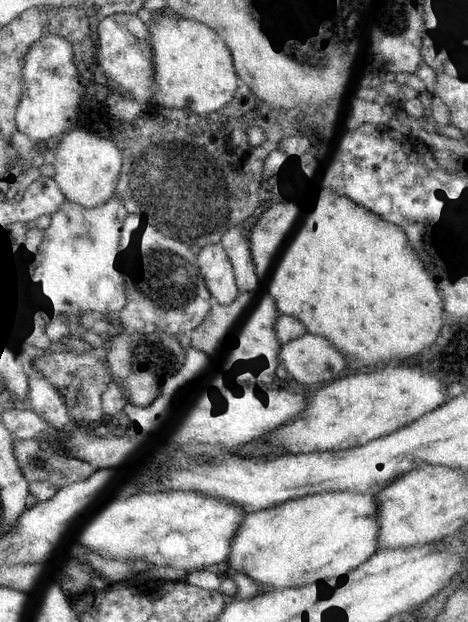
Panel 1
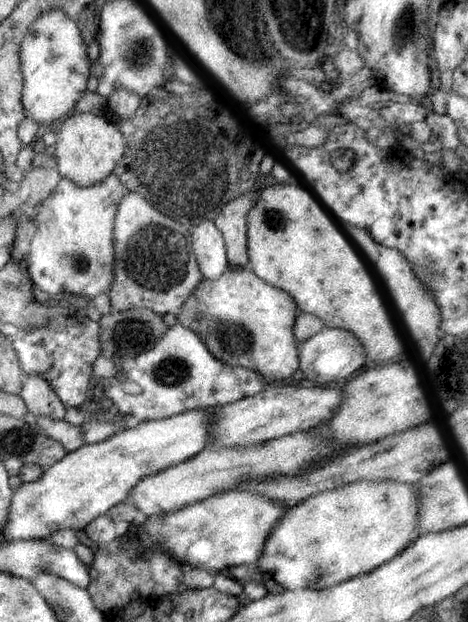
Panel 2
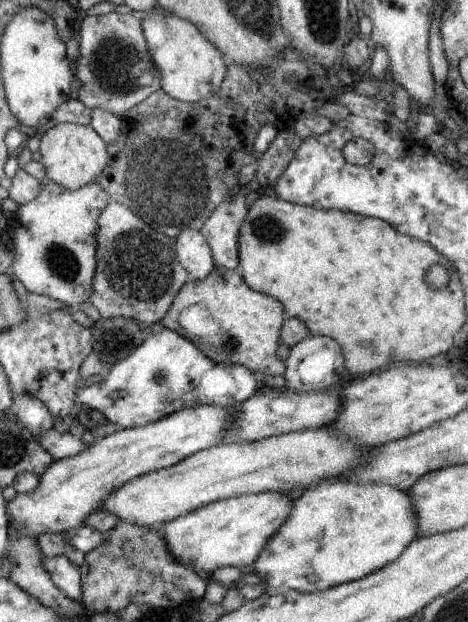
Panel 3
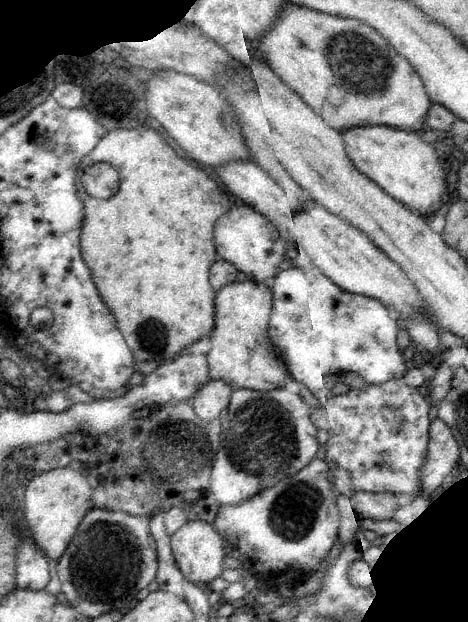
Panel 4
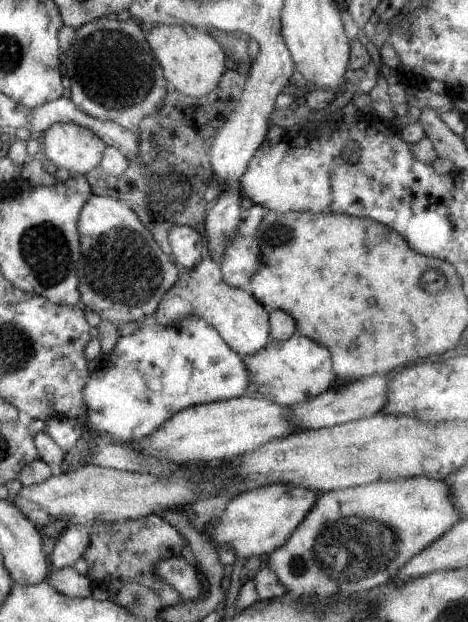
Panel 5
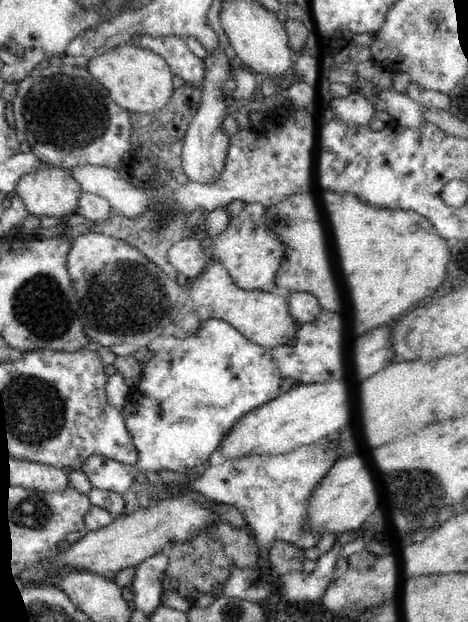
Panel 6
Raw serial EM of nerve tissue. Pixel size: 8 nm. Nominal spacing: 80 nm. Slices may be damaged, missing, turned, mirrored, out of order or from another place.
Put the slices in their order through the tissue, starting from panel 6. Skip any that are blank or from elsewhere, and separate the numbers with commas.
6, 5, 4, 3, 2, 1

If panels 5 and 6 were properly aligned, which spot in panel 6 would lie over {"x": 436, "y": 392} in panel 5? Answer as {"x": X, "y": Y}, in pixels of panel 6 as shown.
{"x": 429, "y": 336}

